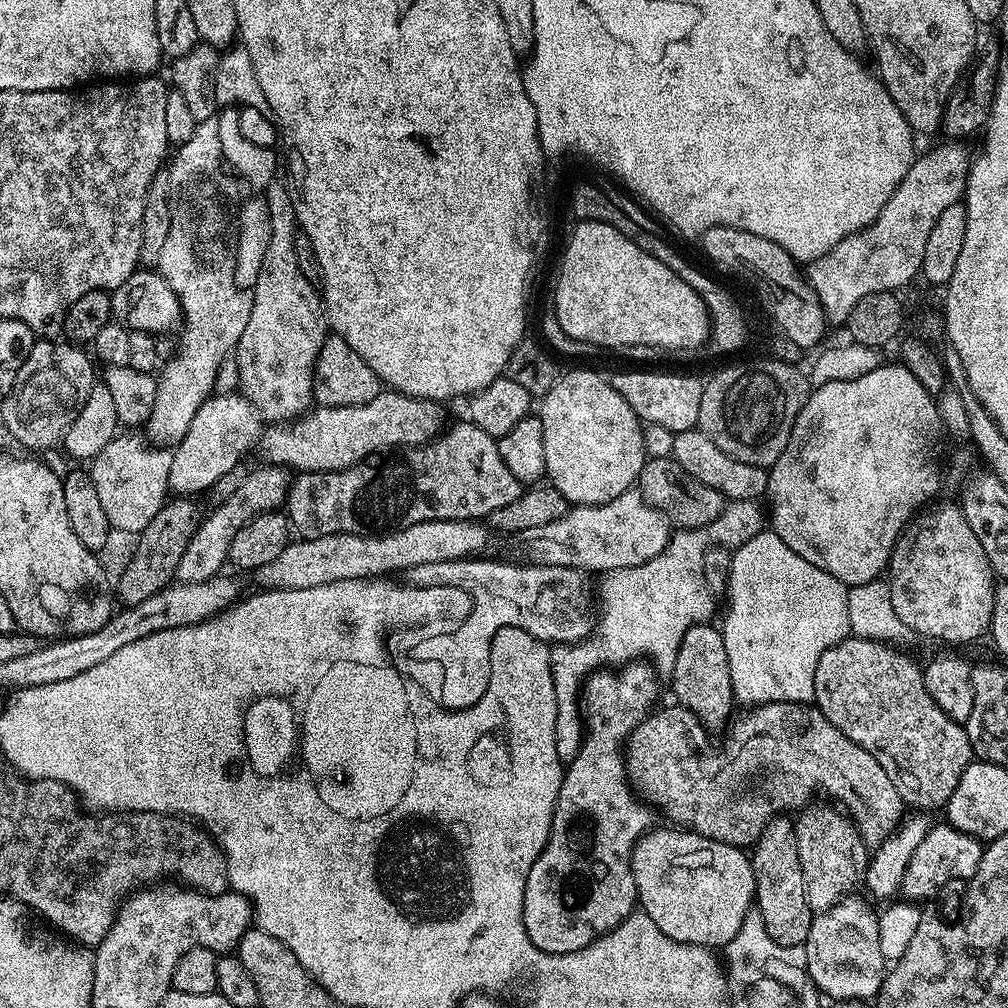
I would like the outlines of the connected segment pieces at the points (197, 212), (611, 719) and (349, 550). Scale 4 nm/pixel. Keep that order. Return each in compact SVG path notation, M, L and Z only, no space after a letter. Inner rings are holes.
M216 118L197 123L190 142L175 149L176 157L174 152L166 168L172 217L170 234L155 267L180 300L182 331L180 349L168 365L163 365L164 378L159 381L157 397L146 423L147 439L156 446L175 446L186 430L190 430L194 414L198 414L202 404L217 391L216 379L224 359L235 353L242 330L246 330L246 322L250 322L252 297L239 289L234 280L238 180L225 163L218 124Z
M647 659L634 660L615 670L596 671L584 681L579 696L579 709L583 715L583 744L577 756L567 765L564 781L558 790L548 841L542 854L538 854L534 866L530 866L530 874L526 878L526 934L530 934L530 942L534 942L534 946L546 954L570 954L590 946L599 936L614 931L637 907L632 851L653 827L654 812L637 795L628 779L624 747L636 727L648 719L650 710L657 707L660 683L661 677Z
M431 520L430 522L418 522L414 526L397 528L387 534L369 534L367 536L355 536L349 532L332 534L322 538L306 540L293 539L278 554L278 558L266 566L255 571L254 576L261 583L263 589L289 588L290 590L306 590L310 586L322 586L330 582L342 582L343 580L371 580L373 578L388 578L391 572L406 574L414 566L422 566L422 562L450 562L451 560L467 560L479 557L488 548L488 536L490 532L483 523L474 520Z

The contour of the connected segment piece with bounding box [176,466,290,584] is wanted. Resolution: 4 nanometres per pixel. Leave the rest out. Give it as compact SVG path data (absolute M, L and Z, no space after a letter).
M263 466L251 471L246 482L234 490L230 497L219 501L212 513L205 515L200 521L194 538L190 538L190 546L186 546L186 554L182 554L182 562L178 562L176 580L182 584L206 582L212 576L221 575L223 564L229 563L228 551L230 542L246 522L264 512L275 512L287 501L290 476L283 467Z

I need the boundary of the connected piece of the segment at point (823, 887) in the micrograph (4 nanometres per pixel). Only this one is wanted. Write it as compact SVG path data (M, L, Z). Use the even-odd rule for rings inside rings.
M813 803L795 817L798 838L798 862L802 862L802 878L806 902L813 913L824 912L849 895L855 884L859 885L868 868L870 849L862 842L856 825L839 807L827 808Z

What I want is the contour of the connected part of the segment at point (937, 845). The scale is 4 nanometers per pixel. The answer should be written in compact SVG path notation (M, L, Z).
M947 822L933 823L926 838L918 842L918 850L914 850L910 862L906 862L906 874L902 874L899 895L908 902L921 902L927 896L934 895L939 888L946 887L951 880L967 882L978 870L980 855L984 850L985 845L970 834L962 834L962 830L953 828Z

